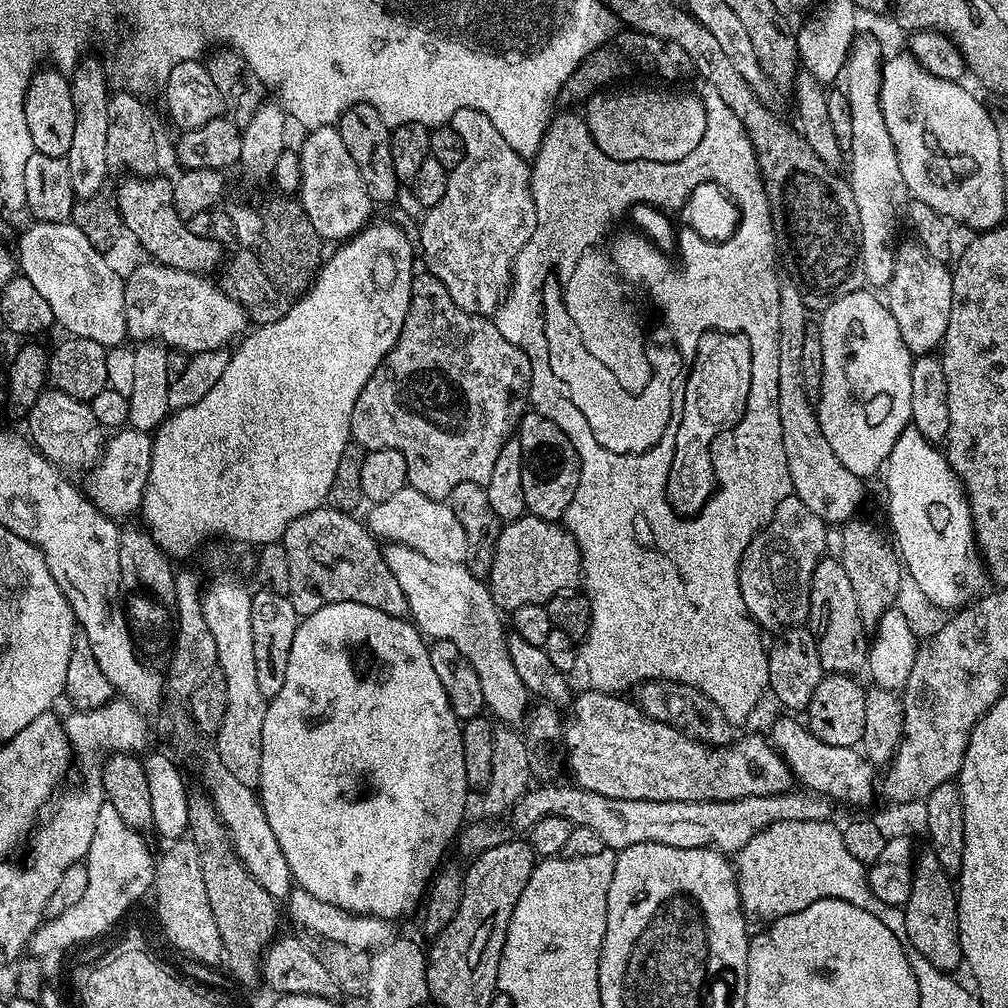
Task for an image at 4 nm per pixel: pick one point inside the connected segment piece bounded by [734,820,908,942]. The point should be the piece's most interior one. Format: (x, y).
(782, 869)

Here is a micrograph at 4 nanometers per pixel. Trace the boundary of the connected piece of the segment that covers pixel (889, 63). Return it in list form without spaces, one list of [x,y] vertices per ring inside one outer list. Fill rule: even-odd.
[[[910,54],[892,56],[882,64],[882,118],[886,118],[886,130],[890,130],[890,142],[898,152],[898,166],[902,166],[904,185],[908,187],[911,199],[926,202],[930,210],[957,225],[969,224],[972,230],[994,228],[1005,219],[1004,184],[1000,161],[1000,139],[994,116],[984,109],[980,100],[975,100],[955,80],[934,78]]]

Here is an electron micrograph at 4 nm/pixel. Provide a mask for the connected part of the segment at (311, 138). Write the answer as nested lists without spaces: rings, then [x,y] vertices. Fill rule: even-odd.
[[[339,127],[313,128],[305,136],[300,148],[300,205],[321,241],[343,242],[369,223],[374,201],[366,194],[362,174],[342,143]]]

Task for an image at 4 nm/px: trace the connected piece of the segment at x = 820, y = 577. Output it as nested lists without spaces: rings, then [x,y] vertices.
[[[826,554],[814,566],[814,574],[810,578],[810,631],[816,638],[818,658],[822,662],[825,673],[837,676],[856,676],[863,673],[868,666],[869,633],[862,626],[862,618],[858,615],[858,601],[854,598],[854,590],[842,562],[832,554]]]

